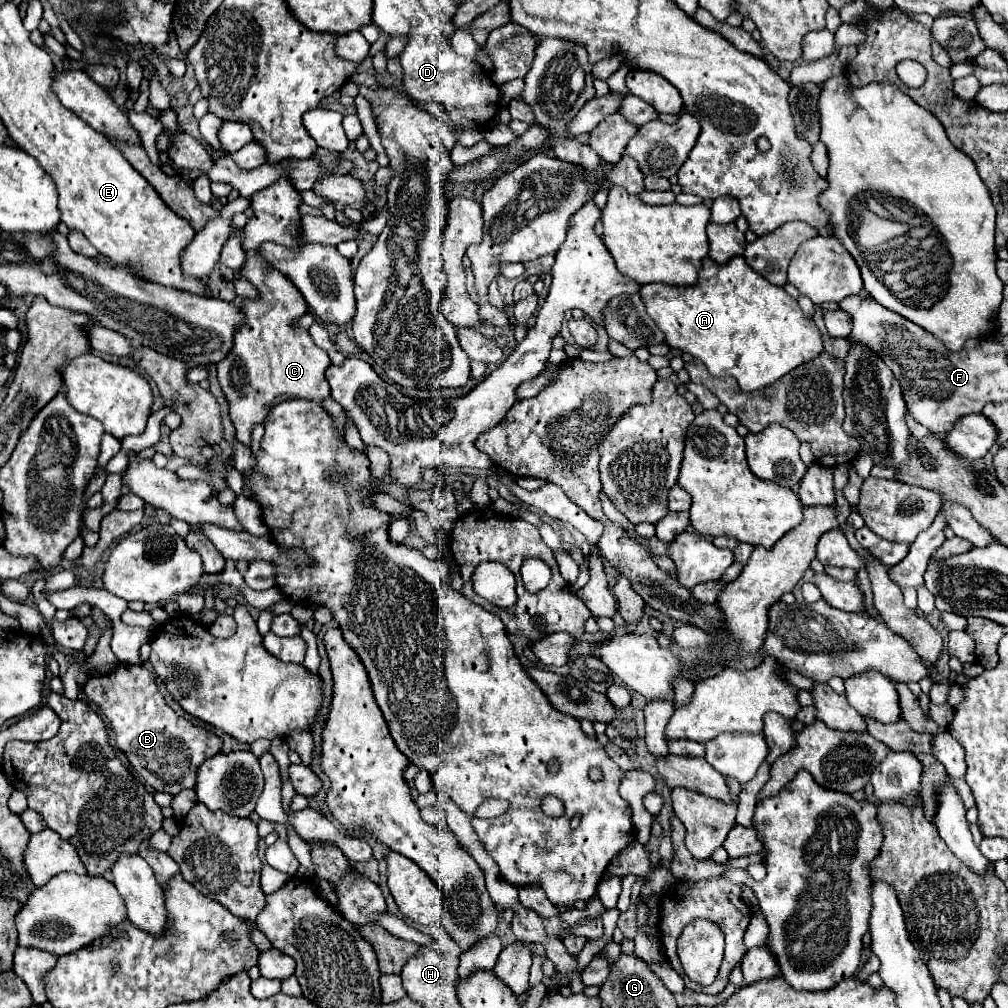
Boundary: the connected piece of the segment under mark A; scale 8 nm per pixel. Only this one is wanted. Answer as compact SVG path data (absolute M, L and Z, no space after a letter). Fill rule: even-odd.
M706 256L694 286L646 284L640 286L638 292L644 300L648 316L664 332L670 348L680 348L682 352L702 360L712 376L734 376L744 392L752 392L776 382L780 376L788 374L802 362L812 360L824 350L820 330L814 322L804 318L798 302L790 298L782 286L774 286L758 272L752 272L742 256L734 256L728 260L728 264L718 264Z

